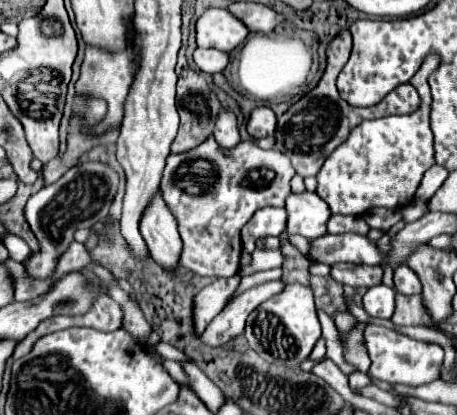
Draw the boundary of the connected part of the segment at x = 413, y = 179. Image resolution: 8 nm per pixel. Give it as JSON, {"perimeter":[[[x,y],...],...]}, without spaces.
{"perimeter":[[[429,55],[427,63],[423,63],[411,79],[421,97],[421,107],[415,113],[363,121],[351,131],[349,139],[327,157],[317,175],[317,195],[329,205],[333,215],[363,215],[373,207],[403,209],[411,203],[425,169],[435,165],[433,133],[429,127],[431,89],[427,77],[437,67],[439,57]]]}

